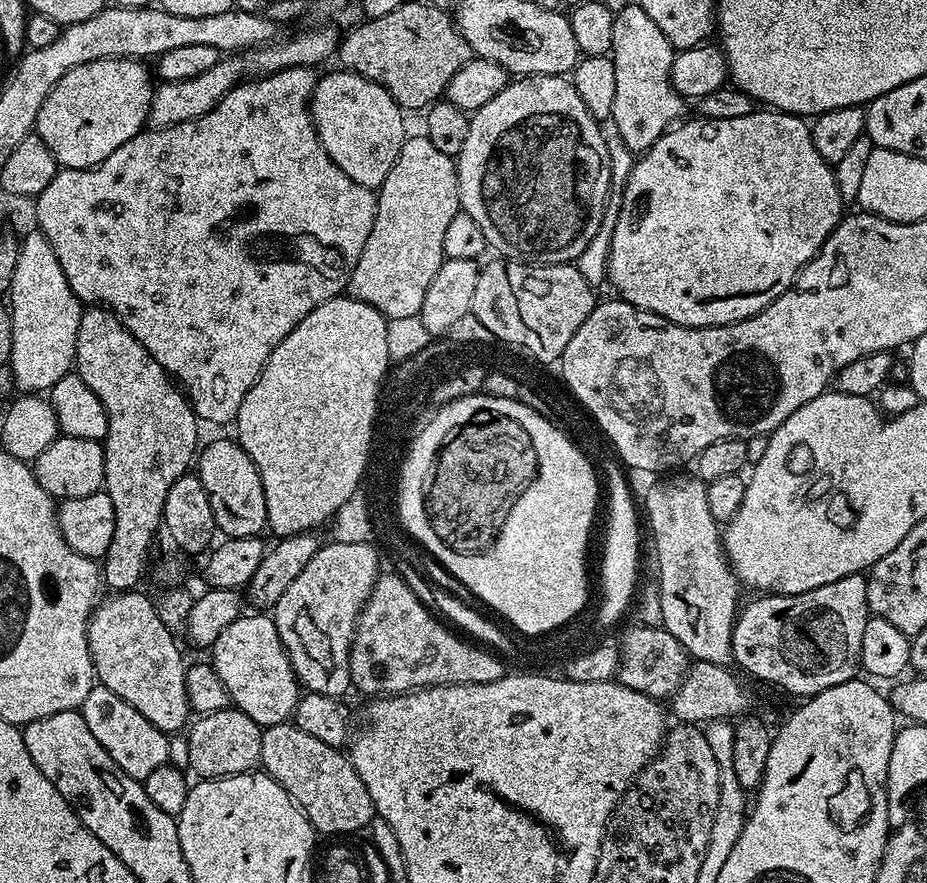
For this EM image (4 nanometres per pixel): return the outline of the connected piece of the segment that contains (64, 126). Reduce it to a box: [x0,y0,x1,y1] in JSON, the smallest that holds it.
[34,58,154,168]

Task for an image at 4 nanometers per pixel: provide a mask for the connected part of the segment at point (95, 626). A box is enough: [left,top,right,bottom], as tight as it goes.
[88,590,190,733]

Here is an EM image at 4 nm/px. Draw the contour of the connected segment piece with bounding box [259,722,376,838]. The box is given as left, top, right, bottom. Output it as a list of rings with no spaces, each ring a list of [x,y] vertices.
[[[295,722],[263,729],[259,767],[290,794],[319,835],[321,832],[334,836],[330,838],[344,838],[347,832],[365,831],[376,816],[374,802],[370,802],[370,793],[362,786],[351,759],[341,749],[326,746],[326,742],[306,734]]]

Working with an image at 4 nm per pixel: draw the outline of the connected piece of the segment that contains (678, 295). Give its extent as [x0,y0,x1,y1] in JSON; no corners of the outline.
[607,110,846,328]

